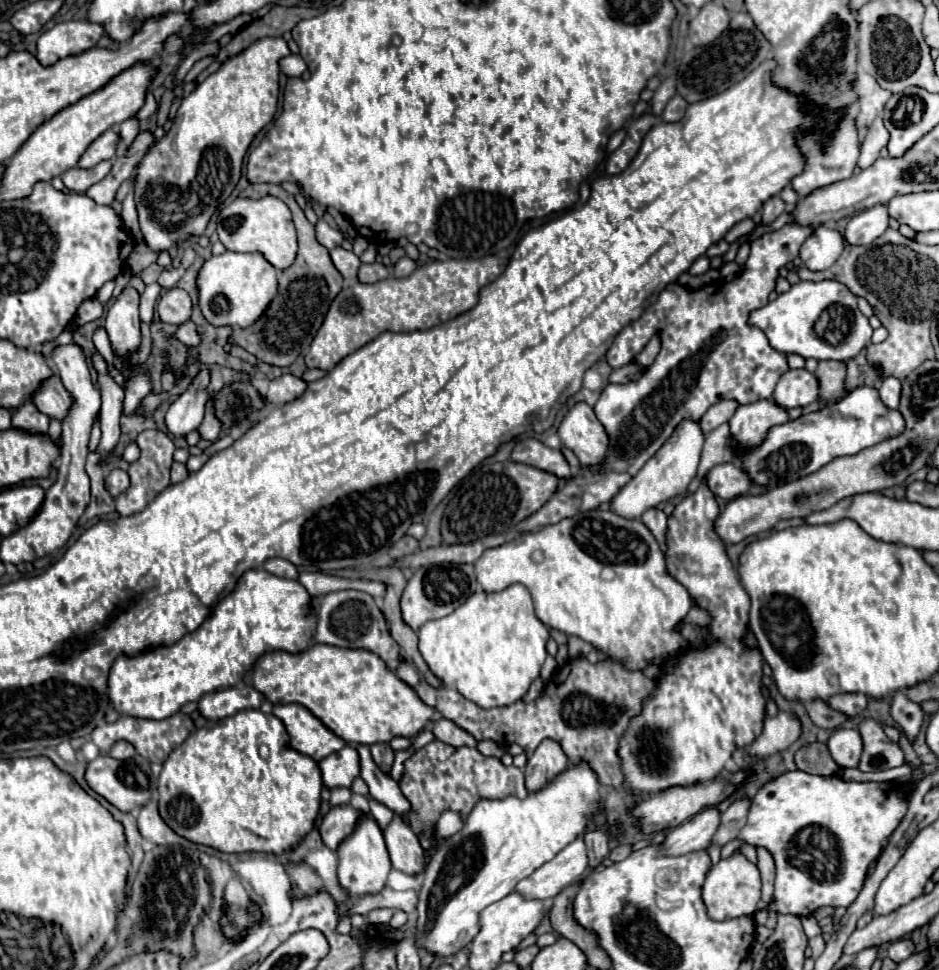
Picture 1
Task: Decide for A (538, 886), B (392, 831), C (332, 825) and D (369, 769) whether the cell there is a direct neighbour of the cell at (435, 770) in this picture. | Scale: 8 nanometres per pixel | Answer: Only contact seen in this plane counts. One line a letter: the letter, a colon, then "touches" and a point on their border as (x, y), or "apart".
A: apart
B: touches (414, 833)
C: apart
D: touches (405, 797)

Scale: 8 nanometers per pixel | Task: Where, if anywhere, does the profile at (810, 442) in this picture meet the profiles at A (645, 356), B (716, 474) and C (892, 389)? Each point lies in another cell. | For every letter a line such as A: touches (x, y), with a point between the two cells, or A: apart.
A: apart
B: touches (746, 472)
C: touches (884, 403)

